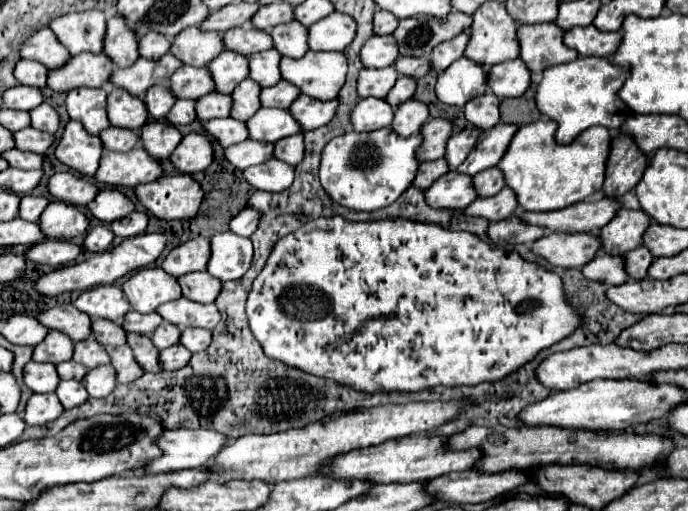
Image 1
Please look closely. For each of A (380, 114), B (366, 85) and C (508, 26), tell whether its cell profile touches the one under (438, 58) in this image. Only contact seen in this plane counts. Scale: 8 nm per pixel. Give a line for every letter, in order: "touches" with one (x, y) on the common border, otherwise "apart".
A: apart
B: apart
C: touches (467, 42)

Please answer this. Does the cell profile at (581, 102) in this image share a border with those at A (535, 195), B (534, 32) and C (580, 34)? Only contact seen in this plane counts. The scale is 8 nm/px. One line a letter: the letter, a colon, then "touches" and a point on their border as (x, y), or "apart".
A: touches (578, 135)
B: touches (560, 63)
C: touches (594, 55)

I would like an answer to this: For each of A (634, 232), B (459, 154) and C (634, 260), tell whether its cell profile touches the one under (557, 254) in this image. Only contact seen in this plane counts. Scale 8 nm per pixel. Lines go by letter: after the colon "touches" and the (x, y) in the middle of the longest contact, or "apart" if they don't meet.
A: touches (599, 243)
B: apart
C: apart

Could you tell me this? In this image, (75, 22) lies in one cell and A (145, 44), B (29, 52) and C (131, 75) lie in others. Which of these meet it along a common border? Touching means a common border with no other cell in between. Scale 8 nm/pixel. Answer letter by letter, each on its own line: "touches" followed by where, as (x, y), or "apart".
A: apart
B: touches (59, 41)
C: apart

